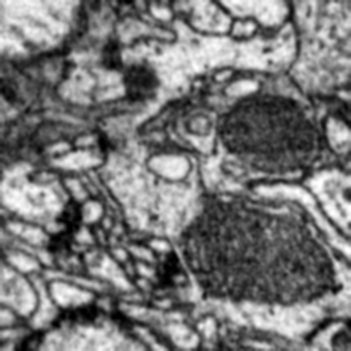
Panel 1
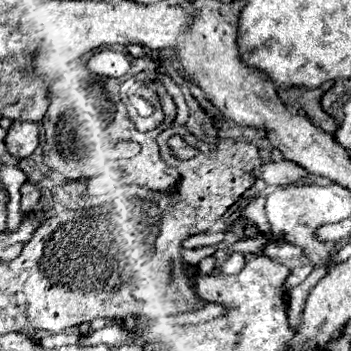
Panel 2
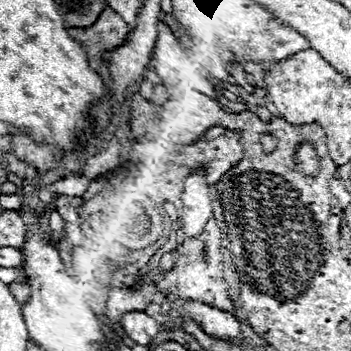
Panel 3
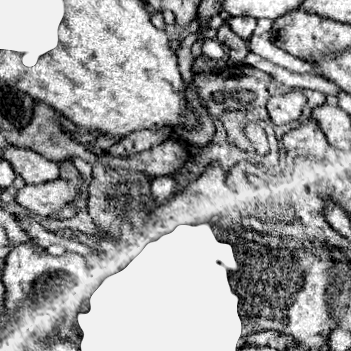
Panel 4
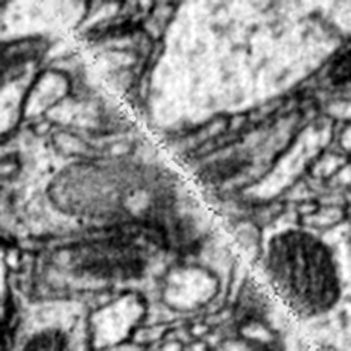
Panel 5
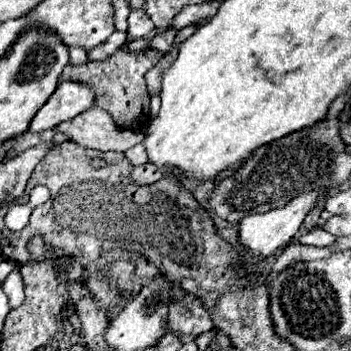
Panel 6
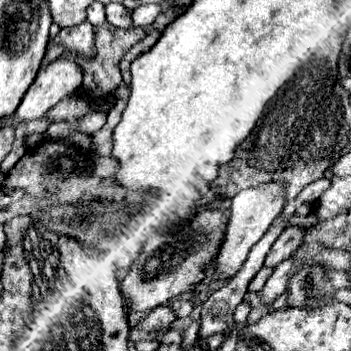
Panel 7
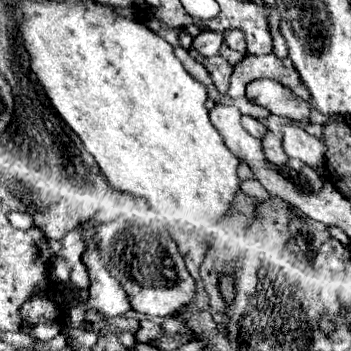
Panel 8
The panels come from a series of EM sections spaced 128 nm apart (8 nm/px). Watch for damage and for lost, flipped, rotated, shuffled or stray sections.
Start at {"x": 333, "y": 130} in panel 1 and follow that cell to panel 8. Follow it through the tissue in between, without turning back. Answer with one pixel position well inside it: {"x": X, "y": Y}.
{"x": 269, "y": 95}

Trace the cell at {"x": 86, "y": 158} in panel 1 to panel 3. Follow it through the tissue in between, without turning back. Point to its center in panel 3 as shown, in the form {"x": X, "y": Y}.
{"x": 172, "y": 65}

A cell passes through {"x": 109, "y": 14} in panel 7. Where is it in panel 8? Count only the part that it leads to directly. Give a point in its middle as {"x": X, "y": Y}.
{"x": 208, "y": 43}

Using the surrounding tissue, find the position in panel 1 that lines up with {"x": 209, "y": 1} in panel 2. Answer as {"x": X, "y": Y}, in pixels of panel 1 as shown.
{"x": 137, "y": 23}

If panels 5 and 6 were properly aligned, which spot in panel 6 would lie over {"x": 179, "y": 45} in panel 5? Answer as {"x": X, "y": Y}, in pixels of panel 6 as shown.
{"x": 195, "y": 70}

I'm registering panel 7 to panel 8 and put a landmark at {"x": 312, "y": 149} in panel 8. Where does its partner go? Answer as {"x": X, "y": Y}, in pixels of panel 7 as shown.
{"x": 20, "y": 142}

